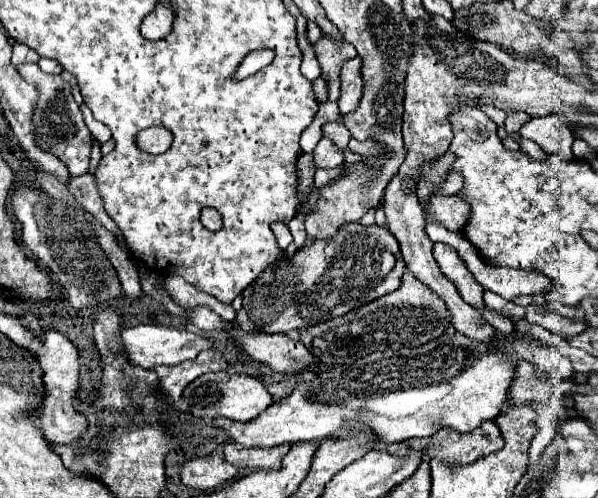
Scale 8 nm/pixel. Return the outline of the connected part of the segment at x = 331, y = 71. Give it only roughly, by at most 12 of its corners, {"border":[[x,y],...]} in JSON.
{"border":[[330,38],[314,44],[322,76],[328,82],[328,100],[340,96],[340,64],[354,58],[348,42]]}

